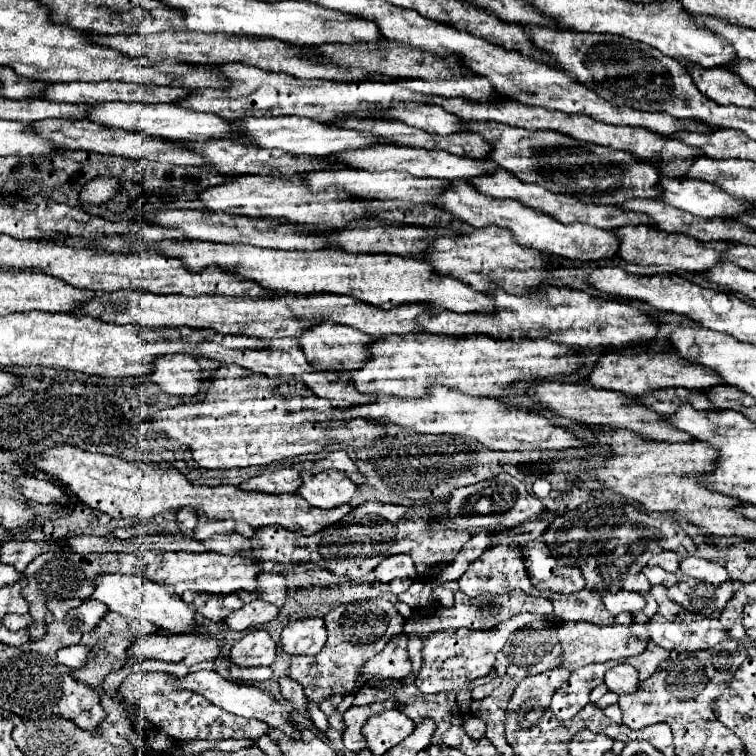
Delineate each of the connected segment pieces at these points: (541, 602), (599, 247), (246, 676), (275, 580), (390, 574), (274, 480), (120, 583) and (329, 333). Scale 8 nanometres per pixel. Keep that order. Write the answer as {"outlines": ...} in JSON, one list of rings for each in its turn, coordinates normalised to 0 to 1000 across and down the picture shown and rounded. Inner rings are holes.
{"outlines":[[[[604,780],[601,784],[601,799],[597,803],[590,803],[581,796],[573,795],[570,799],[567,798],[561,806],[558,806],[558,803],[548,806],[546,813],[542,817],[537,819],[537,824],[532,835],[532,837],[540,840],[540,843],[544,845],[541,848],[538,861],[541,872],[545,876],[546,889],[554,888],[556,882],[558,881],[558,856],[561,856],[561,851],[565,845],[565,843],[561,841],[563,841],[569,836],[595,831],[644,833],[653,831],[660,824],[673,819],[679,811],[687,812],[690,810],[702,810],[714,815],[729,815],[731,813],[733,807],[729,794],[718,791],[716,788],[712,788],[710,791],[701,788],[694,786],[689,780],[652,790],[648,786],[639,786],[623,792],[620,792],[619,788],[612,786],[608,780]],[[636,792],[647,794],[647,796],[644,796],[643,794],[638,794],[636,798],[634,798]]],[[[603,239],[601,247],[595,247],[585,261],[582,261],[582,274],[595,279],[598,284],[603,284],[606,290],[611,290],[614,295],[638,303],[646,298],[659,298],[659,300],[669,300],[677,306],[677,311],[683,313],[685,321],[698,324],[698,327],[709,327],[712,332],[735,337],[735,340],[746,340],[746,343],[759,343],[759,345],[794,345],[794,343],[810,343],[817,335],[820,327],[820,316],[812,306],[807,303],[791,303],[791,300],[780,300],[780,298],[770,298],[770,295],[759,295],[759,298],[746,298],[738,295],[733,287],[722,284],[720,279],[706,279],[685,266],[677,263],[656,263],[648,258],[638,258],[630,247]]],[[[306,877],[303,881],[303,888],[307,892],[307,896],[311,898],[320,898],[328,902],[339,901],[340,905],[357,899],[361,896],[361,888],[357,885],[357,882],[344,881],[325,884]]],[[[347,758],[341,763],[341,774],[344,774],[344,779],[339,784],[315,784],[315,790],[323,798],[331,798],[336,792],[349,792],[349,795],[362,798],[365,803],[376,803],[381,776],[378,776],[378,769],[376,769],[373,761],[368,761],[368,758]]],[[[519,734],[519,737],[511,737],[495,753],[495,761],[497,761],[500,769],[516,771],[524,763],[529,763],[529,766],[550,766],[550,753],[548,753],[548,742],[542,739],[542,734]]],[[[378,620],[378,628],[373,623],[347,626],[341,631],[320,636],[317,644],[325,649],[344,649],[344,652],[392,652],[397,639],[399,636],[394,626],[389,620]]],[[[151,758],[151,761],[130,761],[127,763],[127,776],[122,790],[124,795],[140,798],[140,803],[146,808],[153,808],[159,813],[164,813],[167,819],[175,821],[198,821],[201,827],[206,827],[209,832],[235,840],[235,837],[262,837],[262,827],[259,827],[259,808],[254,806],[254,800],[243,798],[230,782],[222,782],[217,774],[209,774],[193,763],[180,763],[180,761],[161,761],[161,758]]],[[[421,427],[413,430],[410,435],[405,435],[397,446],[394,446],[407,480],[418,488],[418,491],[468,491],[474,485],[481,485],[484,480],[484,459],[489,459],[489,454],[495,451],[492,443],[484,443],[479,438],[468,438],[466,433],[452,433],[447,427]]]]}

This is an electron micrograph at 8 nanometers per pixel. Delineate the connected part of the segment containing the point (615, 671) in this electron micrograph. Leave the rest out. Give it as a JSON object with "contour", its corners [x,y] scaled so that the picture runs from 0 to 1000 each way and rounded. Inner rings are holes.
{"contour":[[[815,880],[802,890],[802,909],[815,919],[831,919],[844,911],[844,888],[836,880]]]}

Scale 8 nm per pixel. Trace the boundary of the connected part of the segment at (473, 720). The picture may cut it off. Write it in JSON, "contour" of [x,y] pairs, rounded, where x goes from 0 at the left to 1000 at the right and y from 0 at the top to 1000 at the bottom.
{"contour":[[[616,946],[614,948],[614,967],[616,967],[616,972],[622,975],[622,978],[638,978],[640,975],[640,970],[643,970],[643,959],[640,959],[640,954],[638,951],[632,951],[632,948],[624,948],[624,946]]]}

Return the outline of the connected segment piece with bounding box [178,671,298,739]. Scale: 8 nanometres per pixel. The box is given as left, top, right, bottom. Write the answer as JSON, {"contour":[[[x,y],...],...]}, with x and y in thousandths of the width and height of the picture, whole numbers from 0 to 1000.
{"contour":[[[259,888],[259,890],[249,890],[243,898],[235,898],[235,909],[243,909],[243,911],[251,911],[251,914],[259,914],[265,919],[270,919],[272,925],[278,925],[283,933],[294,935],[296,940],[304,940],[310,946],[317,946],[317,948],[336,948],[336,951],[344,951],[349,956],[354,956],[357,962],[362,964],[370,964],[373,970],[384,972],[386,978],[394,978],[394,964],[389,959],[389,951],[386,951],[386,940],[381,938],[381,933],[373,933],[370,927],[365,927],[365,922],[354,914],[347,914],[341,909],[333,909],[333,906],[312,906],[307,901],[299,901],[296,896],[291,896],[286,888]]]}

